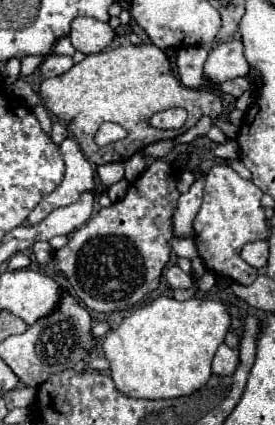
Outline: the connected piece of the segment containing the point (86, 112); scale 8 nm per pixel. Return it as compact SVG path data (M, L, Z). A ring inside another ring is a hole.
M151 43L121 45L117 49L105 49L101 53L87 55L81 63L73 65L65 75L45 79L39 87L39 95L43 105L65 123L65 127L79 143L85 157L95 165L105 165L115 161L121 163L155 141L175 139L177 133L185 133L187 129L195 127L203 115L211 117L213 125L219 127L227 139L236 139L239 133L239 127L219 119L219 115L223 113L221 97L209 89L183 87L177 75L173 73L171 61L165 55L165 51ZM171 107L187 109L189 121L185 123L185 127L181 127L179 131L159 131L147 125L147 119L153 113ZM103 121L121 123L127 129L129 137L133 137L133 141L129 143L135 147L129 147L129 143L127 147L99 147L93 137Z

